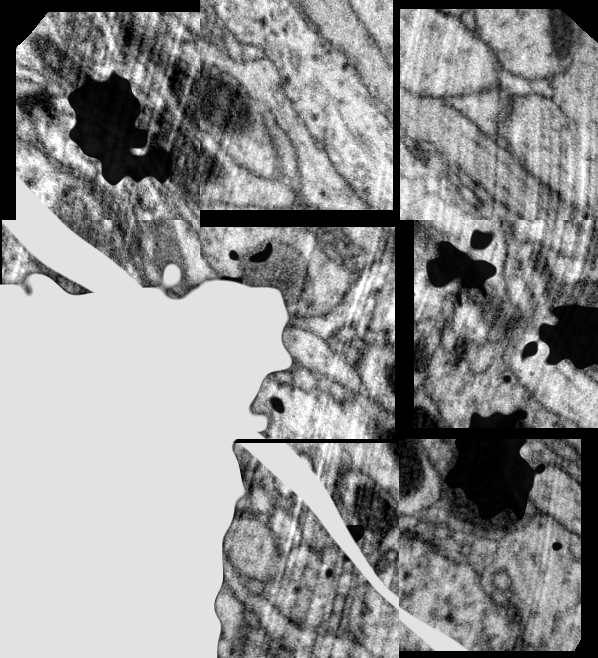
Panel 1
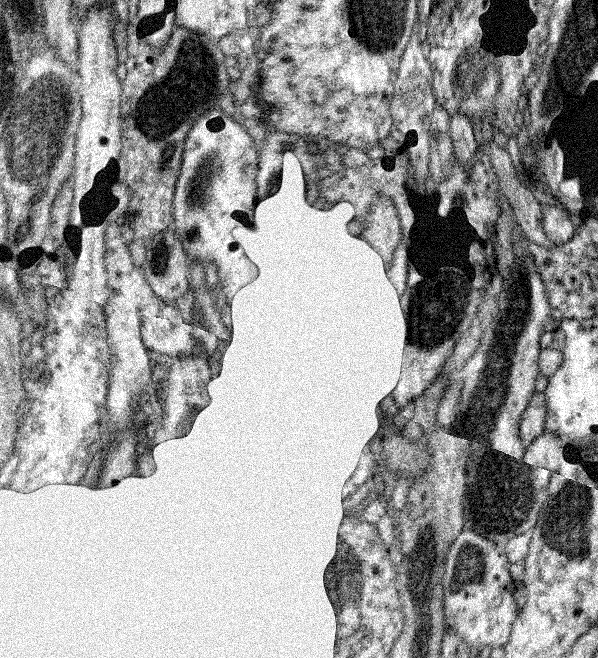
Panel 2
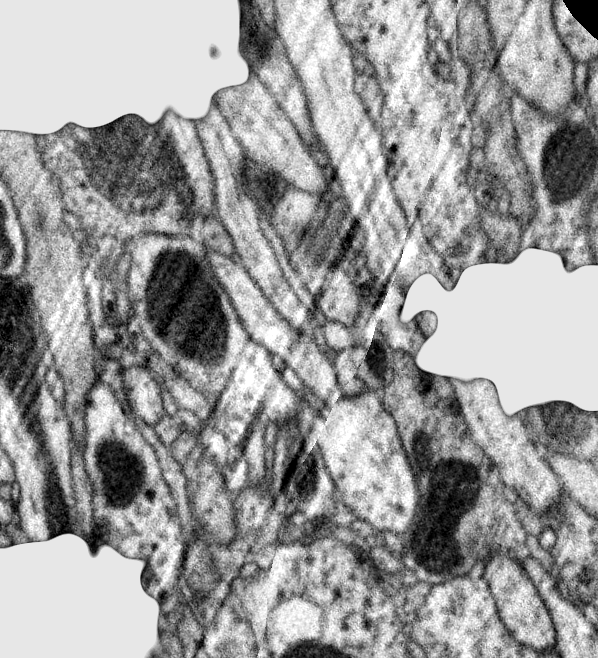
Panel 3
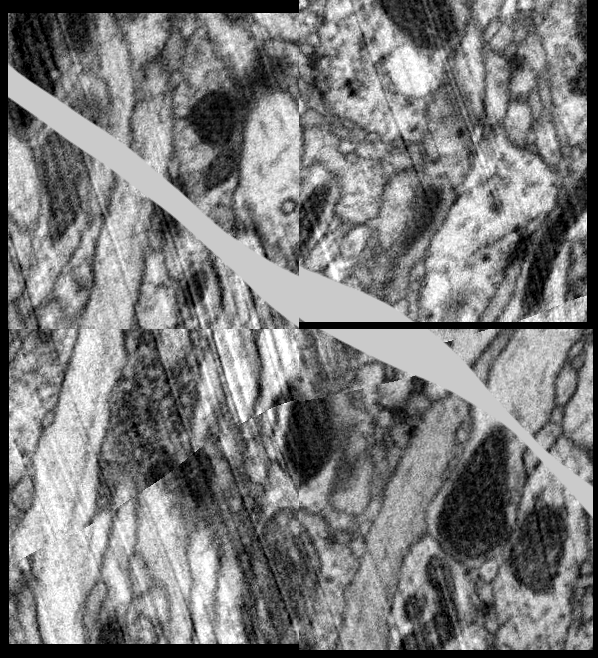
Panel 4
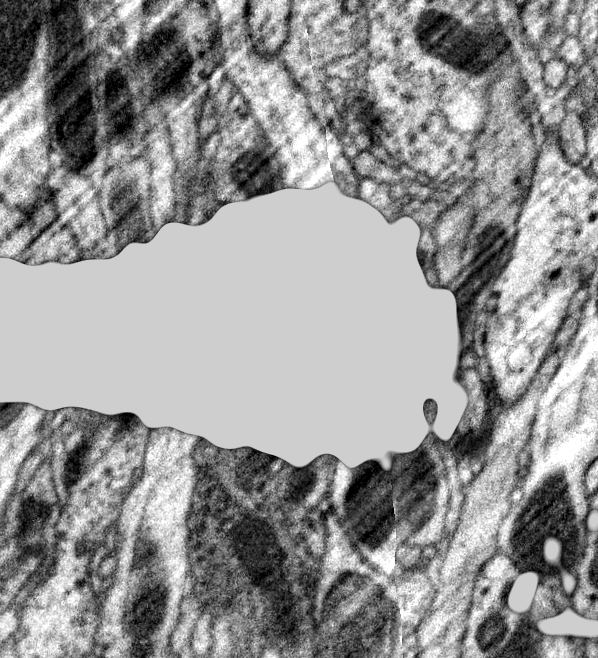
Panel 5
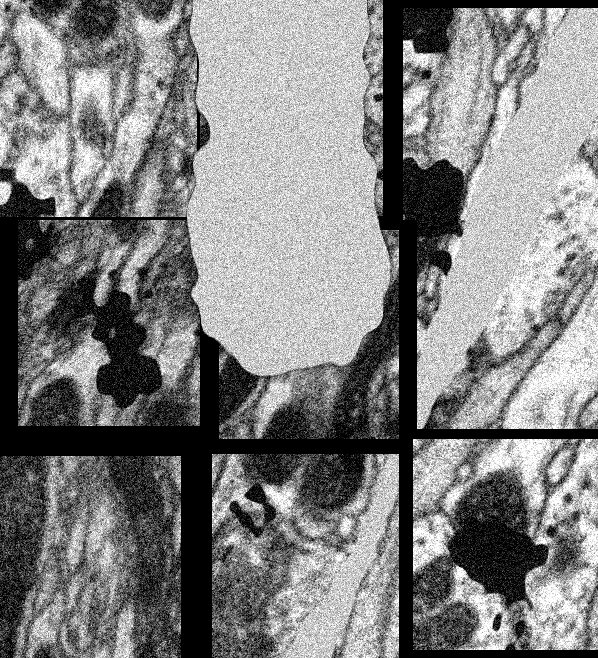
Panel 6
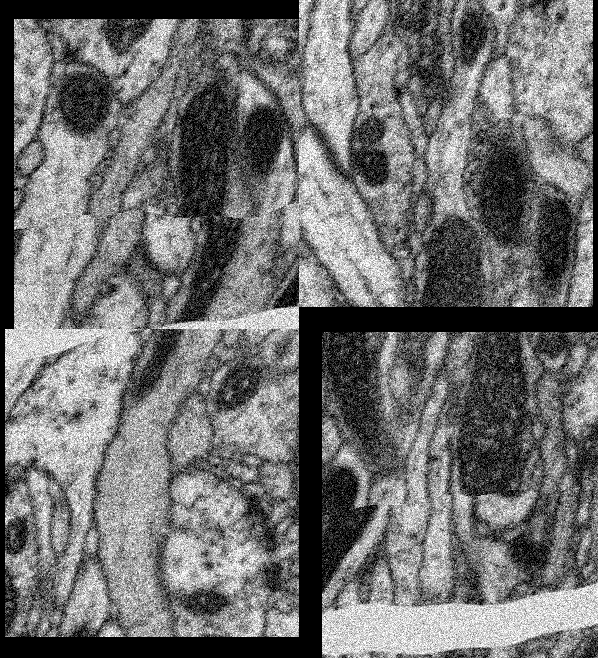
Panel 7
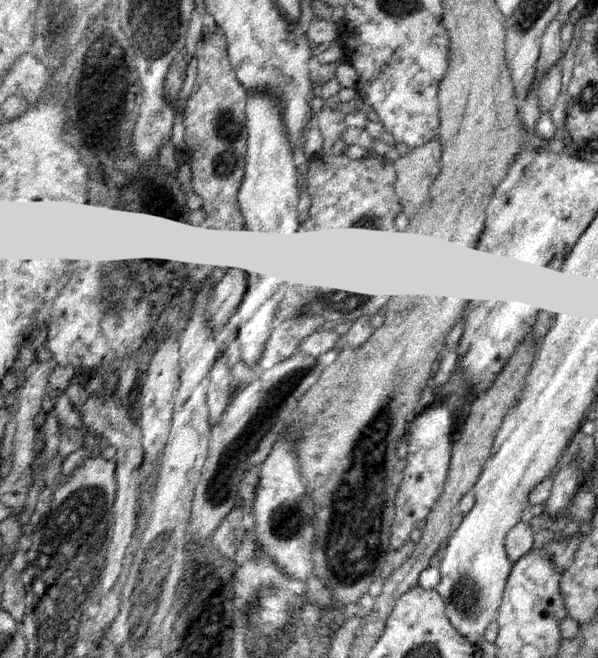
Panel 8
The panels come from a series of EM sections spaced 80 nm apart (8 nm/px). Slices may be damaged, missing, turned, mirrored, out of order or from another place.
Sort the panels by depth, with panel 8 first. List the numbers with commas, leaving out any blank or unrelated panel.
8, 7, 6, 5, 4, 3, 2, 1

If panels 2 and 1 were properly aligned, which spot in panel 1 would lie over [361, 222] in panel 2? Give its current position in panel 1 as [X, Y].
[287, 544]

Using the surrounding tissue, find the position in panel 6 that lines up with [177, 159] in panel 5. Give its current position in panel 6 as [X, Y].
[151, 57]

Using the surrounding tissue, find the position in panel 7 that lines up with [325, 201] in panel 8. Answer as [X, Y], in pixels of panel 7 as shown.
[284, 418]

